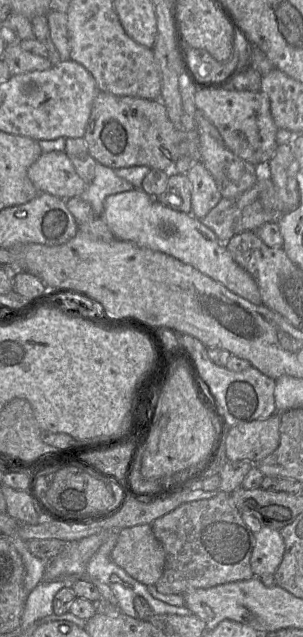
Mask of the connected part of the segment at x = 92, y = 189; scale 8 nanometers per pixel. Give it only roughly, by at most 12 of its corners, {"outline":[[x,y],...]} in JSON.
{"outline":[[97,162],[80,197],[101,216],[108,196],[133,189],[114,169]]}

